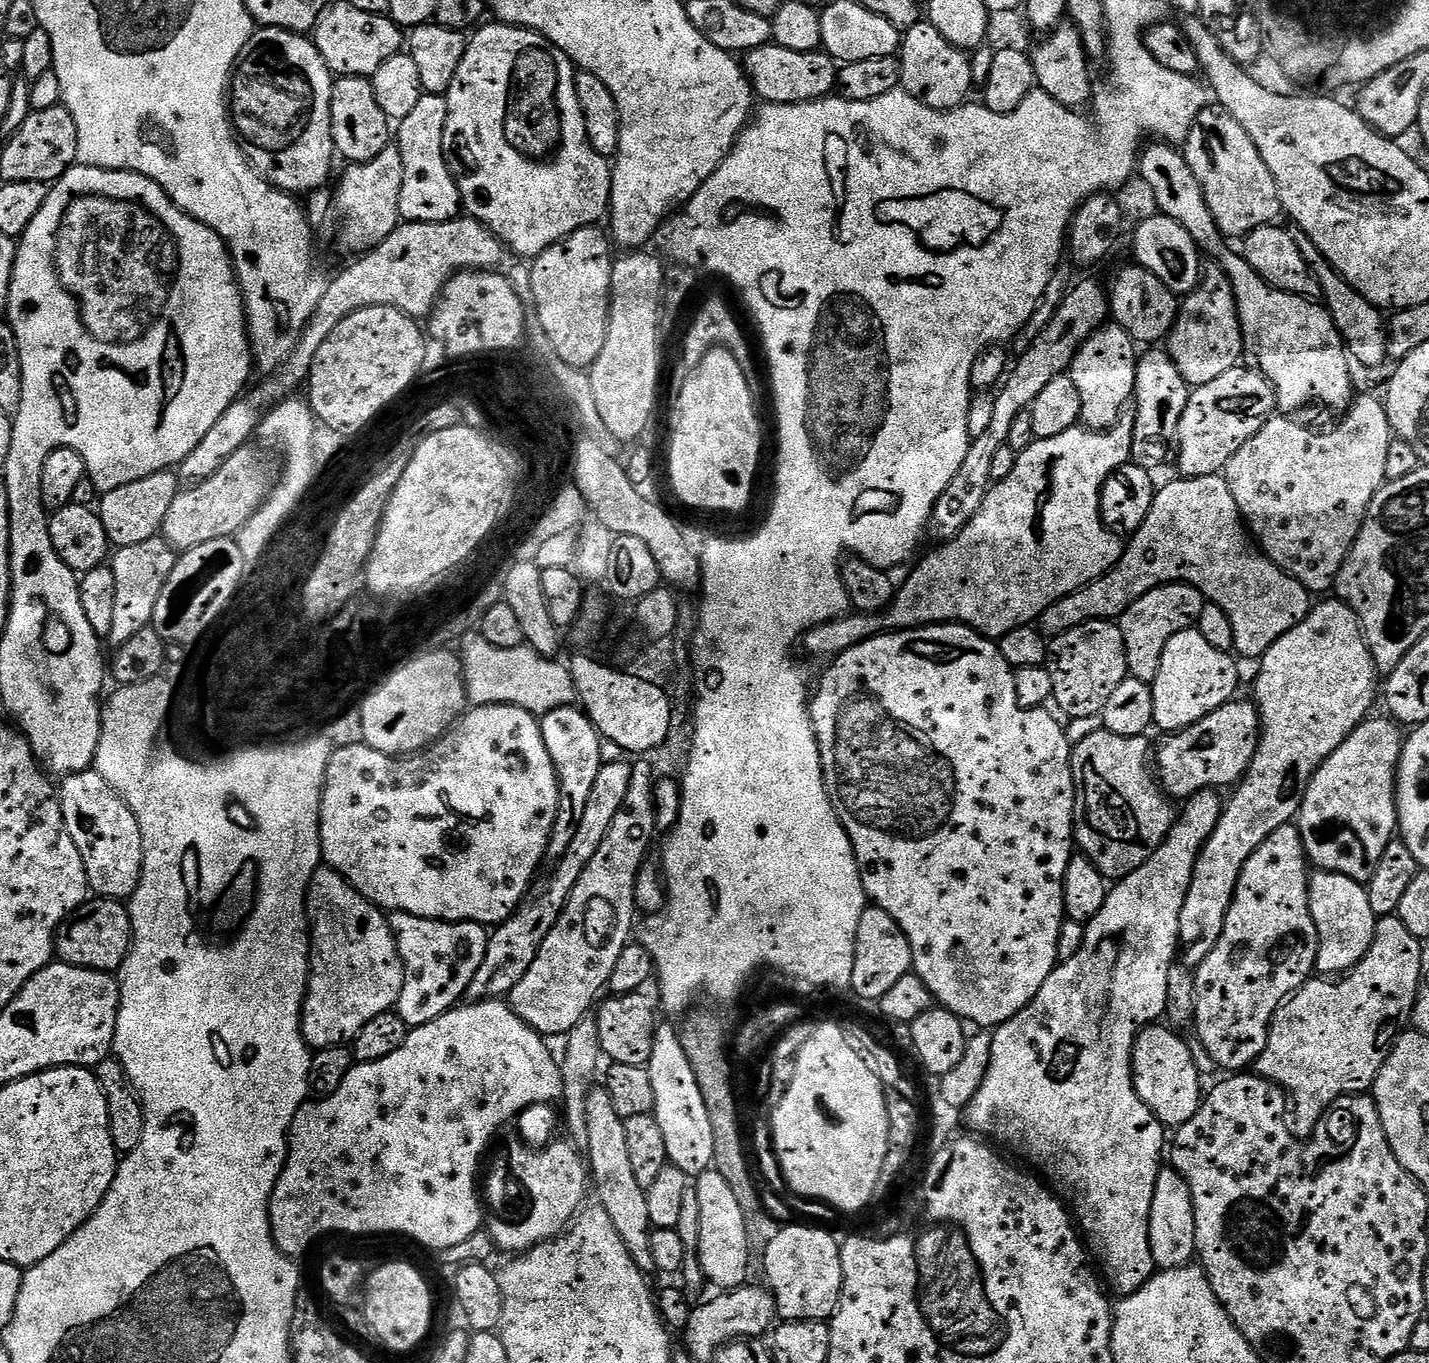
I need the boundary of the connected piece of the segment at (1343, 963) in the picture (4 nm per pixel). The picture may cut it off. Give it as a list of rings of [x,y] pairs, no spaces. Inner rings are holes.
[[[1319,869],[1309,875],[1308,905],[1319,936],[1317,971],[1324,976],[1340,976],[1352,971],[1369,952],[1376,933],[1378,917],[1372,912],[1367,887],[1346,875]]]

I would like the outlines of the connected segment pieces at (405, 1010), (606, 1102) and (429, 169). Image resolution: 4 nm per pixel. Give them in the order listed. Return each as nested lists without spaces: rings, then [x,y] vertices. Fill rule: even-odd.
[[[393,912],[388,924],[398,946],[404,967],[404,985],[395,1011],[408,1023],[409,1029],[434,1022],[465,999],[482,958],[486,958],[489,929],[473,920],[431,920],[405,912]]]
[[[594,1090],[588,1095],[586,1163],[590,1169],[591,1183],[594,1185],[594,1196],[596,1192],[595,1199],[606,1210],[606,1214],[610,1214],[610,1222],[614,1222],[614,1230],[618,1230],[618,1238],[626,1242],[626,1250],[630,1250],[630,1258],[634,1258],[641,1272],[648,1274],[656,1266],[654,1254],[650,1252],[653,1226],[650,1222],[650,1210],[646,1207],[648,1194],[645,1188],[638,1186],[638,1177],[634,1174],[633,1164],[630,1163],[624,1121],[618,1110],[614,1110],[614,1102],[610,1102],[608,1091]]]
[[[425,94],[418,98],[418,106],[414,106],[412,113],[399,121],[400,133],[397,136],[395,133],[394,140],[402,154],[401,221],[409,224],[445,224],[461,215],[460,191],[448,169],[442,146],[447,117],[447,99]]]

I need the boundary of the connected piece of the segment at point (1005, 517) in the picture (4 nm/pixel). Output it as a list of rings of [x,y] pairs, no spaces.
[[[1125,414],[1121,416],[1116,427],[1108,429],[1107,432],[1092,432],[1083,426],[1077,426],[1066,430],[1066,434],[1057,434],[1054,438],[1046,438],[1045,440],[1035,440],[1029,445],[1024,452],[1017,455],[1014,462],[1014,470],[1010,470],[1010,475],[1001,480],[995,481],[989,488],[986,498],[982,502],[982,506],[978,510],[978,514],[974,514],[974,518],[970,518],[970,522],[962,529],[953,540],[941,543],[937,552],[932,552],[902,583],[897,587],[896,596],[892,600],[892,605],[888,607],[887,612],[880,614],[845,614],[836,617],[834,620],[828,620],[825,624],[818,624],[811,628],[809,632],[804,633],[802,637],[802,648],[808,652],[813,652],[816,656],[829,656],[835,658],[840,656],[846,650],[850,650],[854,646],[858,646],[862,642],[871,640],[874,636],[879,636],[885,630],[911,630],[913,628],[922,628],[930,624],[966,624],[970,628],[976,629],[982,636],[989,638],[999,638],[1010,634],[1010,630],[1018,630],[1019,628],[1027,628],[1033,622],[1039,621],[1040,615],[1051,606],[1054,602],[1058,602],[1062,598],[1066,598],[1072,592],[1078,591],[1097,580],[1100,576],[1105,576],[1112,567],[1120,560],[1120,555],[1124,553],[1125,545],[1122,543],[1121,537],[1112,532],[1102,522],[1100,517],[1100,491],[1106,482],[1106,478],[1110,478],[1110,474],[1118,471],[1123,464],[1129,463],[1132,459],[1132,443],[1134,442],[1134,415]]]

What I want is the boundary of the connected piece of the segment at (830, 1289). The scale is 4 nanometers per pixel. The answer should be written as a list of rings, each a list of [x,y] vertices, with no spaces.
[[[800,1224],[793,1228],[784,1226],[770,1246],[766,1246],[766,1284],[772,1295],[780,1292],[776,1311],[784,1308],[788,1320],[827,1321],[836,1315],[840,1306],[840,1299],[836,1297],[836,1280],[824,1280],[824,1284],[820,1284],[820,1272],[824,1272],[824,1276],[836,1276],[836,1272],[842,1272],[840,1244],[820,1228],[803,1228]]]

